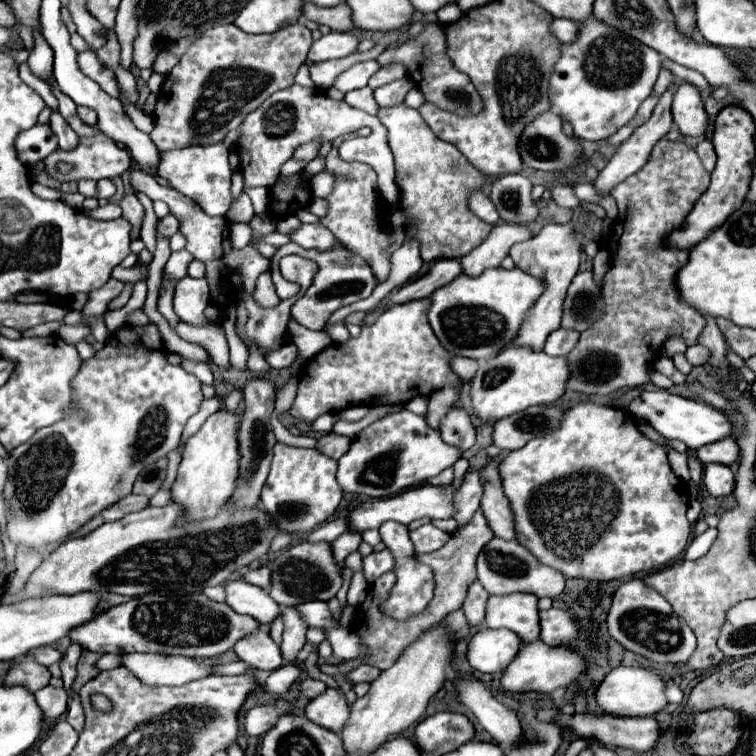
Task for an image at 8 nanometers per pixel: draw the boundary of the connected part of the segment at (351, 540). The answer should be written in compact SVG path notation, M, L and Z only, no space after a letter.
M349 530L349 532L343 532L337 540L331 542L331 552L339 560L339 564L341 564L351 552L357 550L359 544L361 544L361 534Z

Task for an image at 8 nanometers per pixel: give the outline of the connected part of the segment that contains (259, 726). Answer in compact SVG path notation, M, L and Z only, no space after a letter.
M277 700L273 704L269 702L269 704L263 704L263 706L251 708L245 714L245 732L247 732L247 736L265 734L277 722L277 716L287 714L289 710L291 710L289 702L285 702L285 700Z

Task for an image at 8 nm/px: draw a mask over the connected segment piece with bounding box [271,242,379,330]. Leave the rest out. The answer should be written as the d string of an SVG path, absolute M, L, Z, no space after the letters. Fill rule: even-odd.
M337 242L329 252L313 252L313 250L305 250L301 248L299 244L285 244L281 246L275 256L271 258L271 276L275 280L277 286L281 286L281 272L279 272L279 260L287 254L297 254L297 256L303 256L303 258L311 258L319 264L319 272L317 276L313 278L313 284L309 286L307 290L307 296L301 296L293 308L291 308L291 318L309 328L309 330L323 330L325 322L329 320L329 316L341 308L341 306L349 306L357 300L363 300L363 298L369 298L373 288L379 284L377 278L373 276L373 270L369 268L369 264L365 264L365 260L361 260L361 256L355 256L355 252L349 252L341 242ZM345 262L345 264L341 264ZM349 262L349 264L347 264Z

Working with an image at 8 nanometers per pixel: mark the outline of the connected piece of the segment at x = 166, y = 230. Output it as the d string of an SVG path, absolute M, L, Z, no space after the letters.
M165 216L163 220L157 222L157 232L165 234L165 236L173 236L175 232L179 232L179 220L175 216Z

